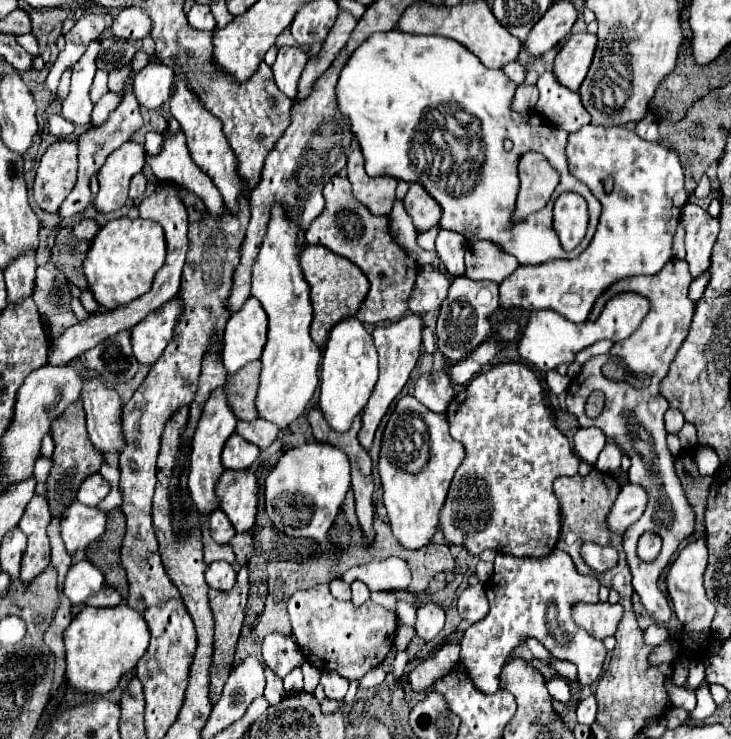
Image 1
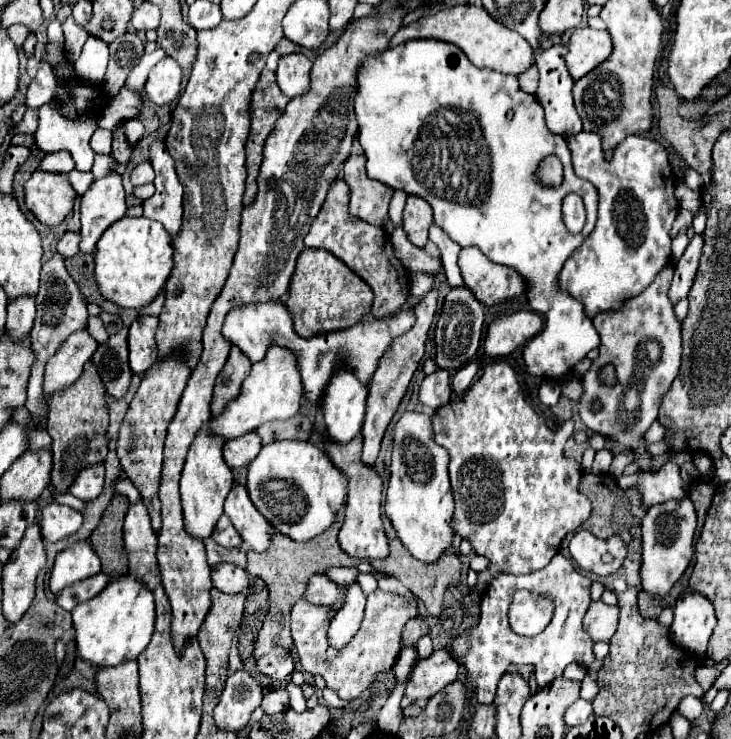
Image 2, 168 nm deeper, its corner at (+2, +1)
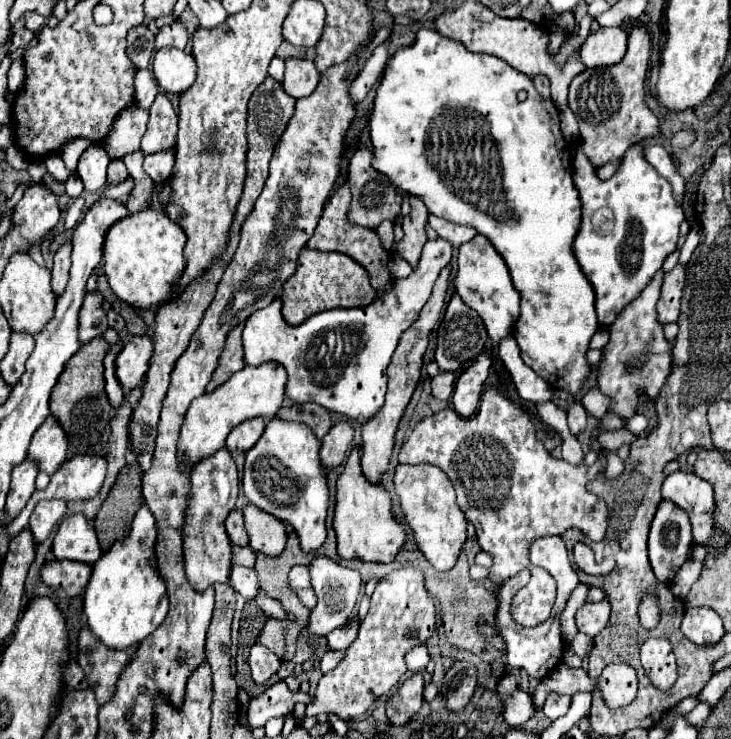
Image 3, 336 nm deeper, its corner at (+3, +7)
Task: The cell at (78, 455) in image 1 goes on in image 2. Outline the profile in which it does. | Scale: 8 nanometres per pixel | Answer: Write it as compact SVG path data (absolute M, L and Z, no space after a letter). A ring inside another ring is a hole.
M88 361L84 367L84 373L72 389L64 389L64 393L58 393L48 403L48 433L54 439L52 445L52 473L50 483L52 489L66 493L70 485L74 483L76 475L86 469L88 465L104 463L108 453L108 441L106 441L106 427L108 427L108 413L106 413L106 401L104 401L104 385L94 369L94 365Z

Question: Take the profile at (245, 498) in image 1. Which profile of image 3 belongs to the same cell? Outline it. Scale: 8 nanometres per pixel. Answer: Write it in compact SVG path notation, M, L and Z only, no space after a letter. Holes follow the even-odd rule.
M255 505L243 507L243 513L249 533L249 547L255 553L265 553L271 557L281 555L287 543L287 525Z

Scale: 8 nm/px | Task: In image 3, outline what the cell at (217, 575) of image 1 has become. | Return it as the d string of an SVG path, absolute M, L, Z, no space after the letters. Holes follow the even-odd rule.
M235 565L231 569L231 579L229 585L245 599L255 599L259 593L259 577L255 569L247 569L247 567L239 567Z

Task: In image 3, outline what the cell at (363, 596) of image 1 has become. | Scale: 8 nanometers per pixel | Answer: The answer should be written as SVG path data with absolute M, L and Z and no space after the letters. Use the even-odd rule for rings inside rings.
M353 619L349 629L341 629L339 627L339 629L331 631L331 635L327 635L329 649L337 651L337 649L343 649L343 647L349 647L355 641L355 637L357 637L357 623L359 623L359 619Z

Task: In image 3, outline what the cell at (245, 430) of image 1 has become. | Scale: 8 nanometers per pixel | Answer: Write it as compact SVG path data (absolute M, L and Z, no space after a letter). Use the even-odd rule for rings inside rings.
M301 403L301 405L289 405L289 407L283 407L279 413L277 413L279 419L289 419L289 421L299 421L299 423L305 423L313 429L315 437L317 439L323 439L327 435L327 431L333 427L333 421L331 421L331 413L317 405L317 403Z

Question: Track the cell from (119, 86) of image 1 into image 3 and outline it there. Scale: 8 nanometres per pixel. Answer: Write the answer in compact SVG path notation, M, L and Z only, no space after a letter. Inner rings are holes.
M113 159L113 161L109 163L109 169L107 169L107 185L119 185L119 183L123 183L127 177L129 177L129 173L127 173L123 161L121 161L121 159Z

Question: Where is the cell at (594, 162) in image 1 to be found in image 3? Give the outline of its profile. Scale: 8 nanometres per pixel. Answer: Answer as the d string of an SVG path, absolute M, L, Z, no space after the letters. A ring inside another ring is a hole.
M577 143L571 153L573 183L583 203L583 221L573 249L595 289L599 325L609 327L623 307L639 297L663 261L677 249L679 225L685 217L679 201L673 197L671 183L667 187L659 173L643 159L643 147L639 143L625 153L621 167L609 181L597 177L597 169L589 165L581 143Z

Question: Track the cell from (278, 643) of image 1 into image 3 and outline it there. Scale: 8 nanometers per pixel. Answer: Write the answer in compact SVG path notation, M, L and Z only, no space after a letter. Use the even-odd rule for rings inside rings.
M255 643L251 647L251 655L249 655L249 667L251 667L251 675L255 683L265 683L269 677L273 677L277 673L281 665L281 659L269 651L267 647L263 647L261 643Z

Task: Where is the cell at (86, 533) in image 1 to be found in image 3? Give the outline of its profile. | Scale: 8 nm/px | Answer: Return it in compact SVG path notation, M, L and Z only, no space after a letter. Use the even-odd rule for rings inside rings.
M47 499L47 501L39 501L35 505L35 511L29 519L29 531L33 533L35 543L43 543L51 529L63 521L63 517L67 515L67 503L63 499Z

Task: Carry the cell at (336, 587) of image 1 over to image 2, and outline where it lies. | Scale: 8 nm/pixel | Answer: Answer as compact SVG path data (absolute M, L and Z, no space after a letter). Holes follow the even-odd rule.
M314 575L308 583L308 589L306 589L306 597L318 605L332 605L332 601L338 601L340 599L340 593L344 591L344 587L332 583L326 575Z

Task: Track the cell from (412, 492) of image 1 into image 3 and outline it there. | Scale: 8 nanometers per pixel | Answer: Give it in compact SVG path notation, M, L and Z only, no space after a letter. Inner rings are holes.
M399 465L395 471L395 491L405 511L405 523L413 529L419 551L435 569L449 571L457 563L463 543L467 541L467 519L455 501L451 481L439 467Z

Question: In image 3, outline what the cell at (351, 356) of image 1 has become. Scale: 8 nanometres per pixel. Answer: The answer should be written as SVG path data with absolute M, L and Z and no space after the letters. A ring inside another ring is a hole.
M337 423L335 427L331 427L331 431L323 437L321 441L321 451L319 451L319 457L321 457L321 465L323 465L323 471L327 471L327 475L341 467L343 461L345 461L345 455L347 455L347 447L351 445L351 439L353 439L353 427L349 423Z

